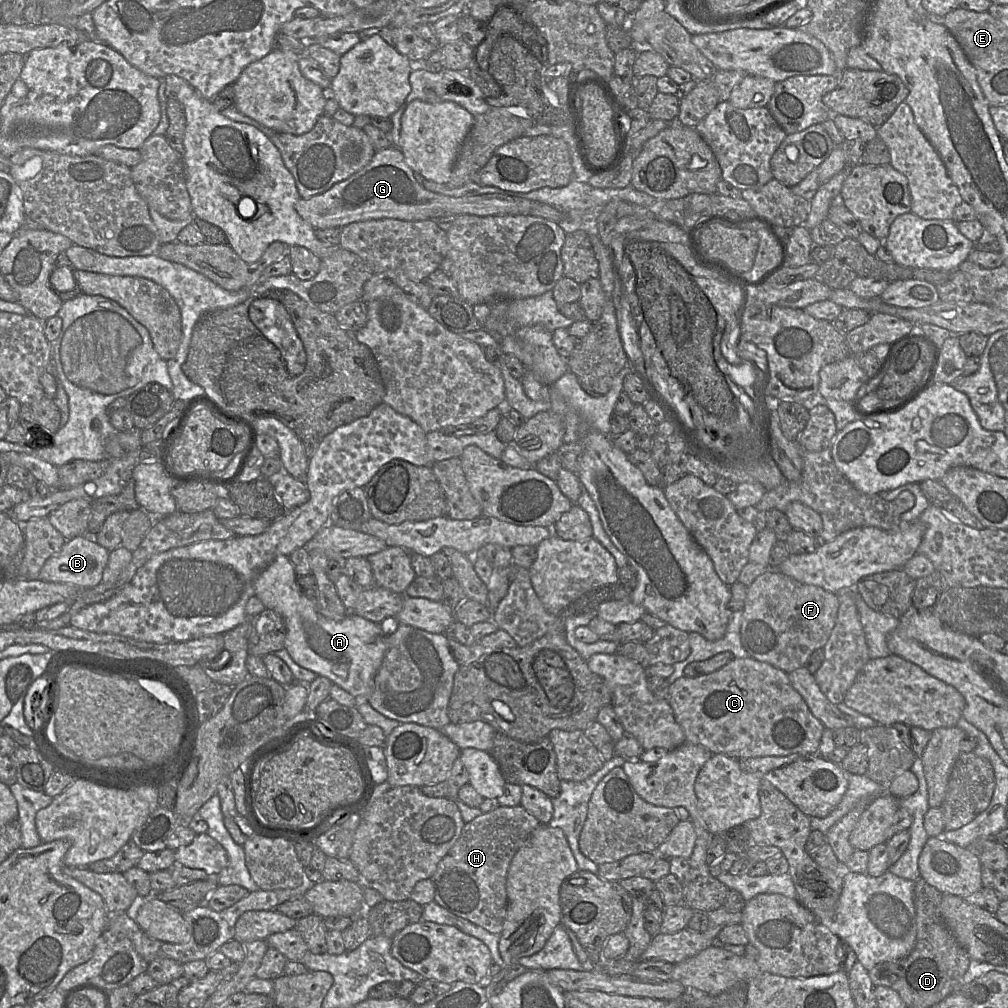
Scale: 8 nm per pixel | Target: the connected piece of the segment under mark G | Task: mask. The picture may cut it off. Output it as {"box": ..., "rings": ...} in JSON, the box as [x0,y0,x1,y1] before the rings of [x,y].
{"box":[295,147,532,230],"rings":[[[388,147],[376,151],[363,169],[336,183],[326,192],[309,199],[301,198],[295,204],[295,210],[316,230],[342,228],[354,222],[383,218],[420,221],[458,215],[528,215],[532,204],[531,200],[500,194],[450,197],[426,190],[413,175],[413,171],[404,161],[401,150],[397,147]]]}

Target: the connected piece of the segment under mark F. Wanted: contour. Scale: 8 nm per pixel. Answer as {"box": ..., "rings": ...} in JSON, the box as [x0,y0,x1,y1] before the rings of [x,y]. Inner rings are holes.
{"box":[740,569,838,673],"rings":[[[767,569],[747,587],[740,628],[742,646],[751,658],[790,673],[804,667],[810,655],[825,646],[838,609],[838,594]]]}

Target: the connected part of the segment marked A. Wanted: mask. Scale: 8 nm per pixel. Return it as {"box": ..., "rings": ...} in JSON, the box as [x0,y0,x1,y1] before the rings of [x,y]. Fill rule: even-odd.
{"box":[254,555,387,700],"rings":[[[280,555],[262,570],[254,579],[254,596],[258,597],[266,609],[280,614],[286,626],[284,649],[301,667],[319,676],[325,676],[334,684],[359,700],[367,700],[373,690],[373,680],[380,668],[387,650],[387,636],[380,623],[375,623],[354,613],[348,613],[342,620],[333,620],[318,612],[315,600],[303,595],[297,585],[297,574],[289,556]]]}

